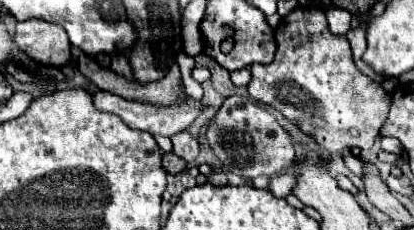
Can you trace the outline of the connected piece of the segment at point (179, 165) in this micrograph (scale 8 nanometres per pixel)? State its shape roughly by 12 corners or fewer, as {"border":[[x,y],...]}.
{"border":[[173,152],[163,154],[165,172],[175,176],[187,168]]}

